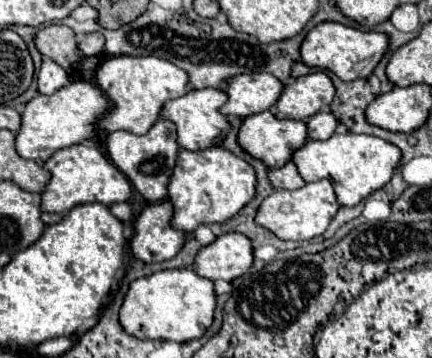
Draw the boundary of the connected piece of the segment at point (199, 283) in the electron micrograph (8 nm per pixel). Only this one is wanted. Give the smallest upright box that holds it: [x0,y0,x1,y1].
[120,268,216,342]

